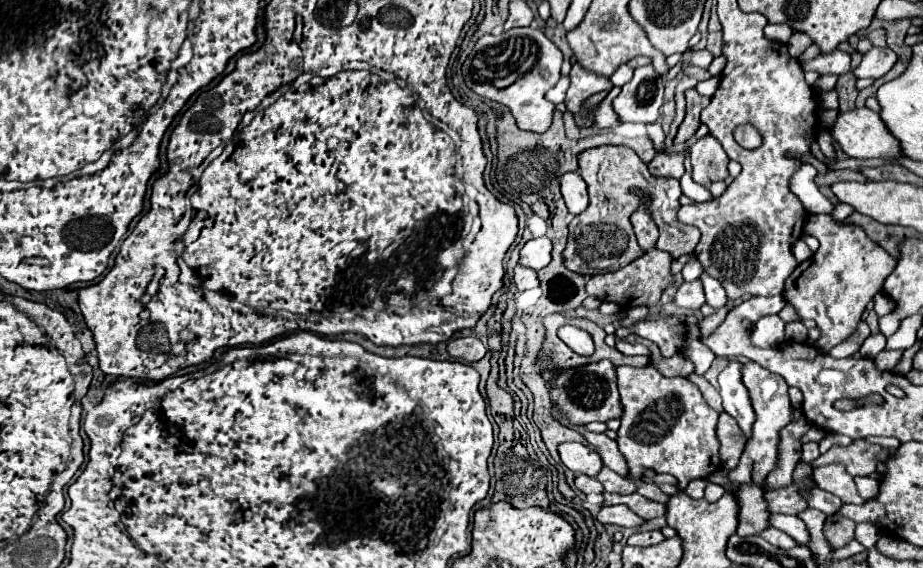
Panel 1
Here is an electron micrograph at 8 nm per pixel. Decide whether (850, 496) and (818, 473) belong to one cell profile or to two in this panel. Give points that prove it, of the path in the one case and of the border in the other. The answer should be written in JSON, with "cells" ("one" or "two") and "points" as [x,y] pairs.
{"cells":"one","points":[[834,485]]}

